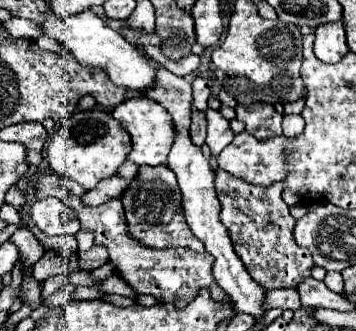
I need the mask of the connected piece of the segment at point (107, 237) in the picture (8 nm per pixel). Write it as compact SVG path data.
M54 171L50 173L40 173L38 175L38 183L36 183L36 199L46 199L50 195L60 197L68 207L74 207L74 211L78 213L80 225L84 229L90 229L96 237L98 245L104 245L110 253L110 261L116 263L116 271L118 275L136 291L136 293L146 293L146 295L154 295L156 299L164 301L164 303L174 303L178 309L186 307L200 289L210 289L210 293L214 295L214 299L222 299L228 303L226 293L216 285L214 275L212 275L212 265L214 265L214 257L210 257L210 253L194 253L190 249L150 249L146 245L142 245L140 241L134 241L134 237L130 237L128 229L126 229L126 217L124 217L124 209L122 209L122 201L114 199L108 203L102 203L98 207L88 207L82 203L80 197L72 195L68 189L62 187L62 177L54 177Z

